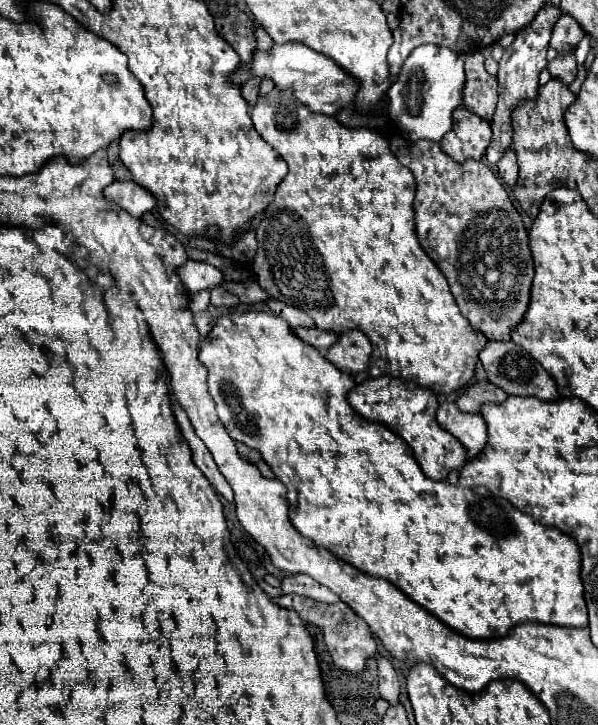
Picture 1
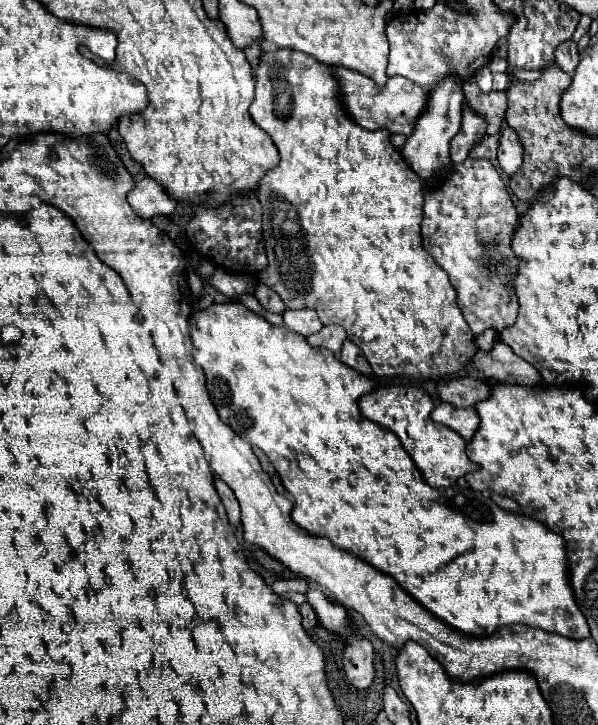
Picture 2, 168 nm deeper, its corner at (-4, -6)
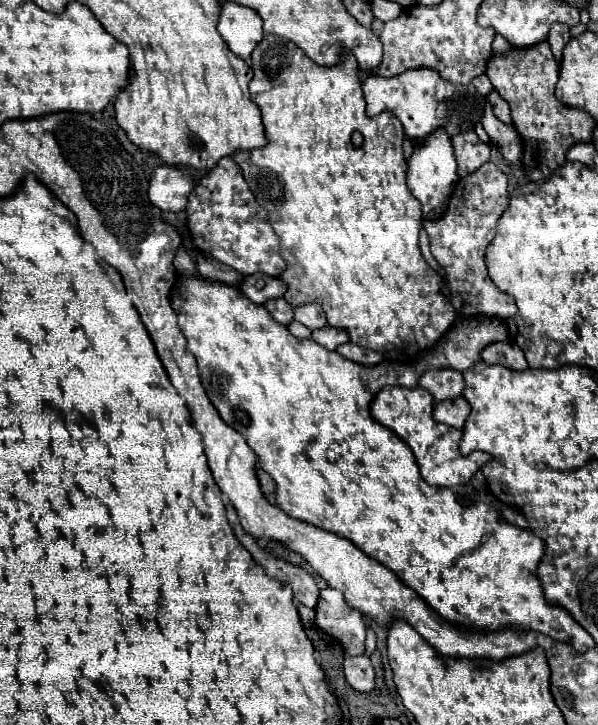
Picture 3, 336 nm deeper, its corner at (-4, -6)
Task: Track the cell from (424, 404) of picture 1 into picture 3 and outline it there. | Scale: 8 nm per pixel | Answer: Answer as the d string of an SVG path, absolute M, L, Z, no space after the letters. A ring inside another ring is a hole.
M387 386L387 388L383 388L371 402L371 414L379 424L391 428L403 442L409 444L409 448L413 450L413 454L417 458L417 466L419 466L423 480L431 486L465 484L473 478L473 474L483 464L487 464L491 460L491 456L487 456L487 452L471 452L469 456L463 456L459 452L461 430L433 420L433 398L421 386L415 386L415 388Z

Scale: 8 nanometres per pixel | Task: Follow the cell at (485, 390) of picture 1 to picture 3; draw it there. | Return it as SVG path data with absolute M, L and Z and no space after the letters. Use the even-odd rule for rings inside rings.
M441 368L441 370L427 370L419 378L419 386L431 392L431 396L441 402L441 400L453 400L463 394L465 382L463 376L453 370L453 368Z

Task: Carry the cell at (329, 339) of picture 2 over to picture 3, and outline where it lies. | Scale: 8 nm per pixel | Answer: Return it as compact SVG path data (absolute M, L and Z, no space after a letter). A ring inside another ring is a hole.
M325 326L325 328L315 330L315 332L311 334L311 338L313 338L315 342L319 342L321 346L329 348L329 350L335 350L335 348L337 348L339 344L343 344L343 342L349 342L347 332L337 330L337 328L331 328L331 326Z

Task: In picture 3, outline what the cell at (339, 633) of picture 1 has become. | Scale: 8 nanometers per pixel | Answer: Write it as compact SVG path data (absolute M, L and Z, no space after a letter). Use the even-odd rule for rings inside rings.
M353 656L343 662L347 682L359 692L371 692L375 686L375 674L367 656Z

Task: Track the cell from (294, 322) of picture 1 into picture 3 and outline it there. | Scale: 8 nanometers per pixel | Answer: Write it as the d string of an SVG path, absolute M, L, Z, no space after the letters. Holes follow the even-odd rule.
M301 304L301 306L297 306L295 308L295 320L305 324L309 330L317 330L317 328L327 326L327 318L323 316L323 308L319 308L319 304Z

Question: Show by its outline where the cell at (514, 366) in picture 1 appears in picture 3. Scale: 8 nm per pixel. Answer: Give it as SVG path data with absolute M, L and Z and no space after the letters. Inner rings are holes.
M515 342L489 344L487 348L483 348L481 358L487 364L505 364L507 368L513 368L513 370L525 370L527 368L527 360L523 356L523 350Z

